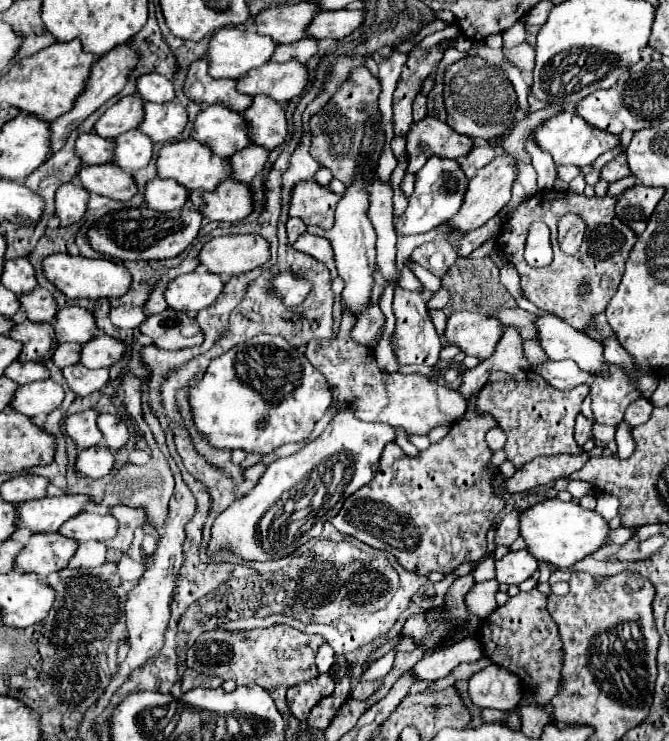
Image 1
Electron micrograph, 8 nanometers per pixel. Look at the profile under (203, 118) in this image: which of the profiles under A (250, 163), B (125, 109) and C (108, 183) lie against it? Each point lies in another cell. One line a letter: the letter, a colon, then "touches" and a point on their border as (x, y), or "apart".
A: touches (239, 151)
B: apart
C: apart

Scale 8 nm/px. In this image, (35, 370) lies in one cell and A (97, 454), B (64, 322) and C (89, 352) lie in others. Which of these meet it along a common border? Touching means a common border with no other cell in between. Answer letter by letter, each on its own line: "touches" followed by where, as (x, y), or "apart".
A: apart
B: apart
C: apart

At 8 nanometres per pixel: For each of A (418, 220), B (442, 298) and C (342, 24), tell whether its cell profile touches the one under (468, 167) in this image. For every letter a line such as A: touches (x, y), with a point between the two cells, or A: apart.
A: touches (462, 169)
B: apart
C: apart

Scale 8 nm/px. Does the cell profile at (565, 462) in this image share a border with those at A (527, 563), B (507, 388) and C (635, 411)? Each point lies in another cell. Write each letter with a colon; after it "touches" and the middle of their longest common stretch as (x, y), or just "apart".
A: apart
B: touches (549, 455)
C: apart

